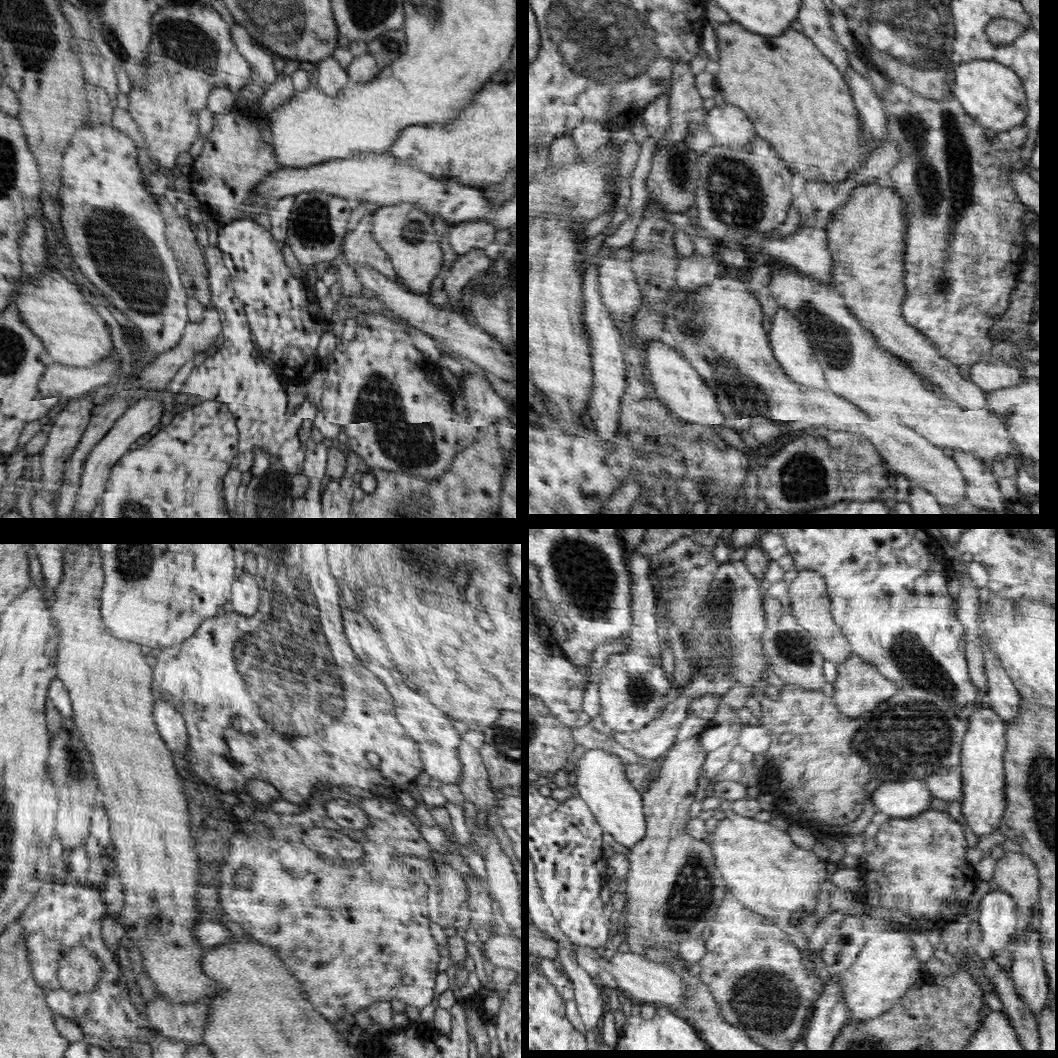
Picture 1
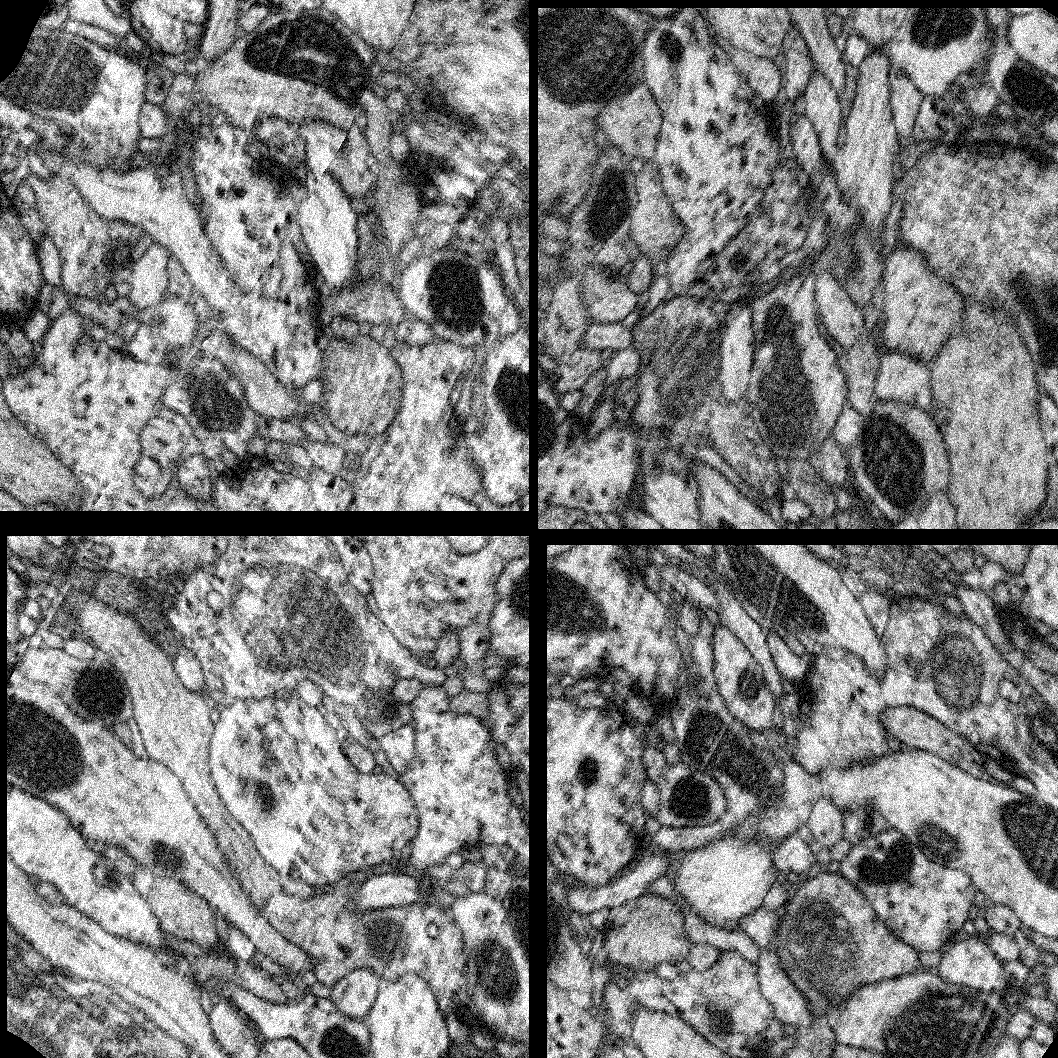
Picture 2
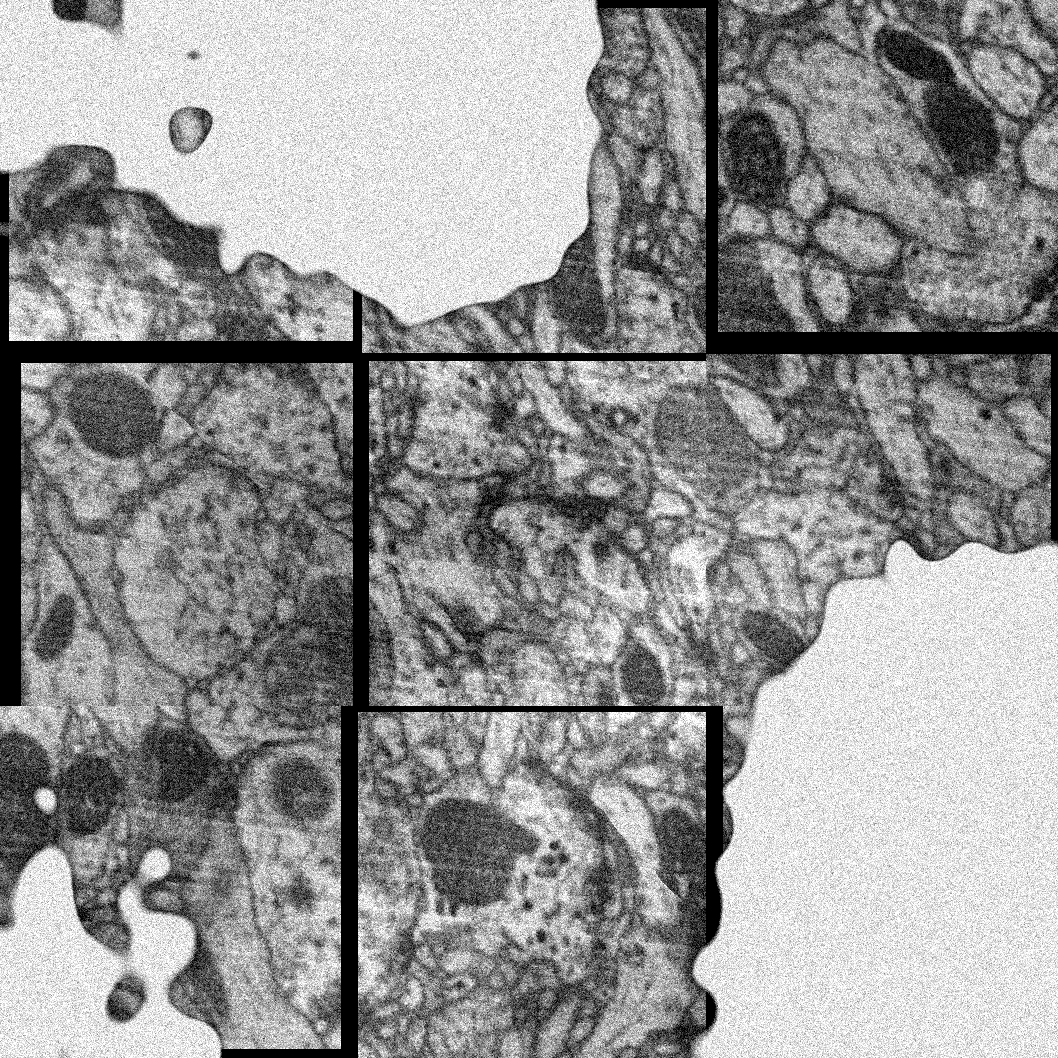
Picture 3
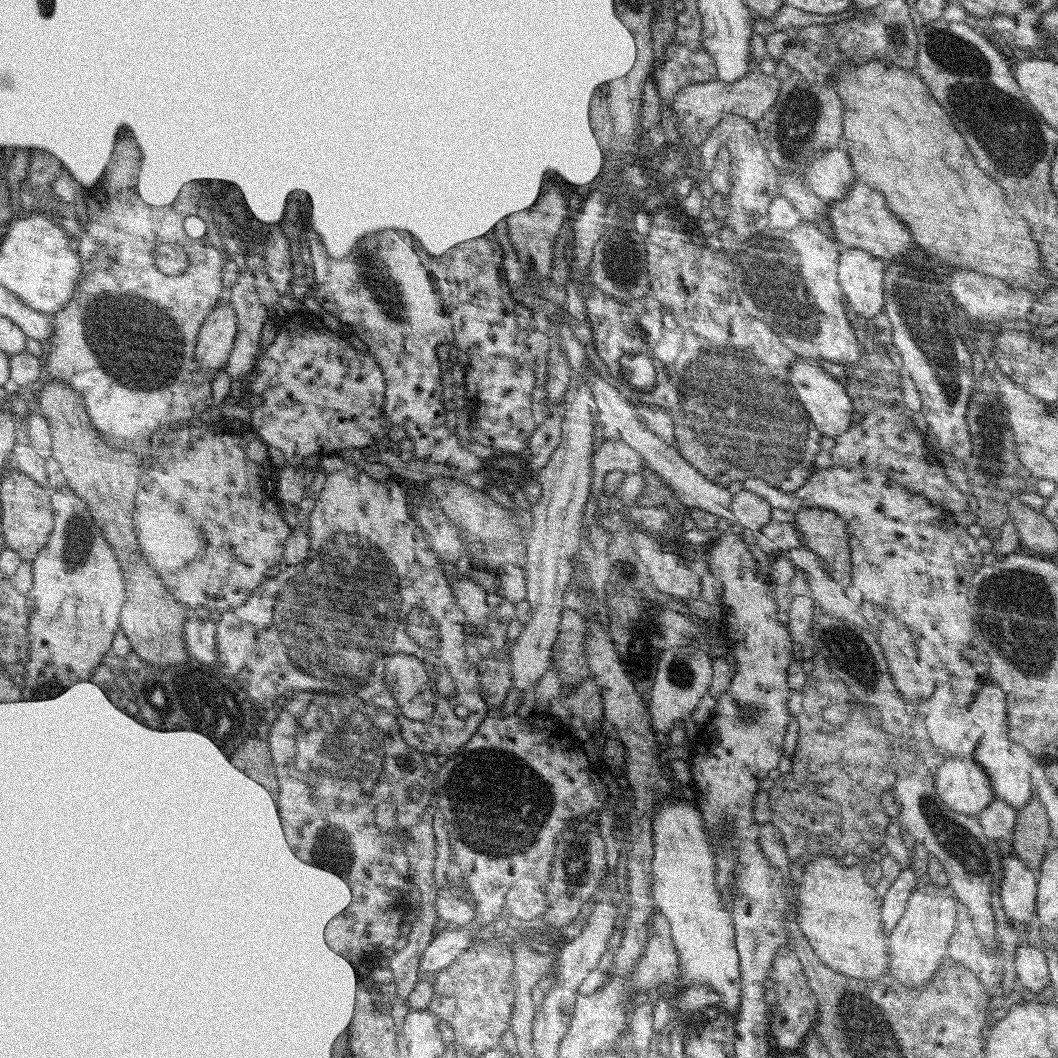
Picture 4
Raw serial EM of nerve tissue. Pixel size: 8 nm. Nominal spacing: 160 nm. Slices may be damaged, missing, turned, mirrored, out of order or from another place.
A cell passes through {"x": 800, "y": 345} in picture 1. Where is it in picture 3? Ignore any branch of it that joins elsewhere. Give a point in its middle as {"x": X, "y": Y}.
{"x": 828, "y": 276}

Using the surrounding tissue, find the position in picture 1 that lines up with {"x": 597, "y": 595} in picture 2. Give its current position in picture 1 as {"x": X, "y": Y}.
{"x": 399, "y": 397}

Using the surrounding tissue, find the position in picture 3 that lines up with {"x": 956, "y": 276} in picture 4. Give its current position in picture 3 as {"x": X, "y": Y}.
{"x": 920, "y": 271}

